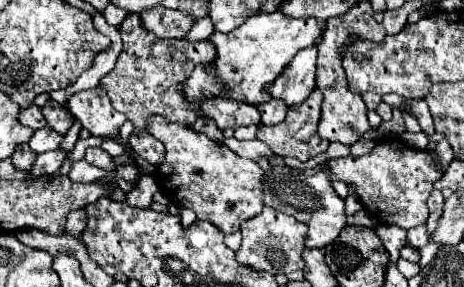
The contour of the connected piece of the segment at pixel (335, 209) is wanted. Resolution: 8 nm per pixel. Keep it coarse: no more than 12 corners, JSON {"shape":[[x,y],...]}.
{"shape":[[328,172],[264,174],[264,204],[308,224],[308,248],[348,226]]}

